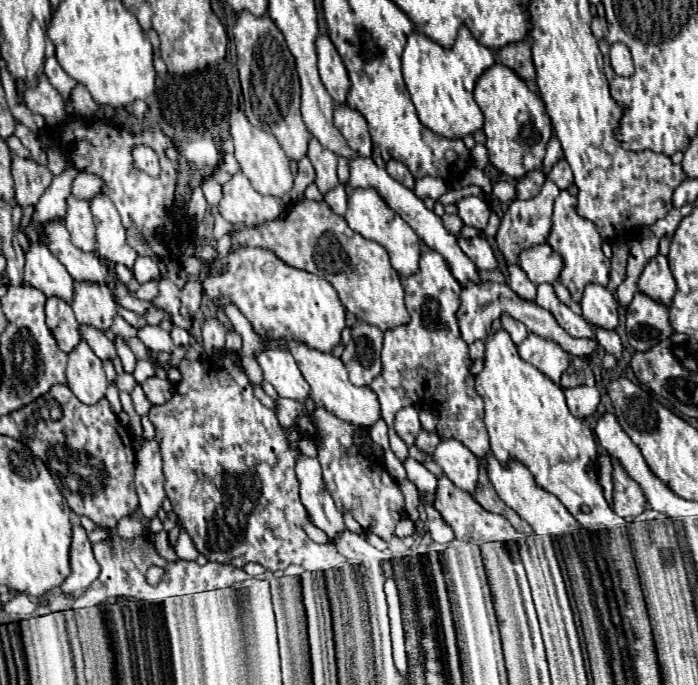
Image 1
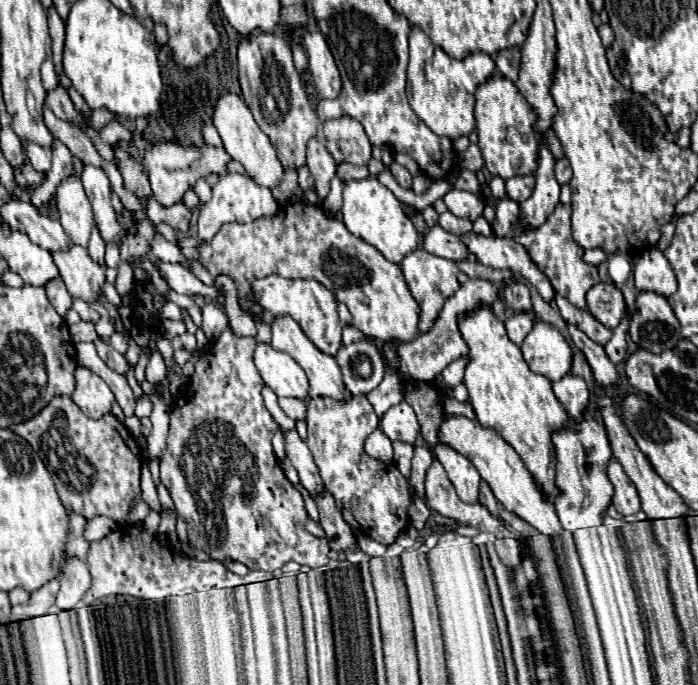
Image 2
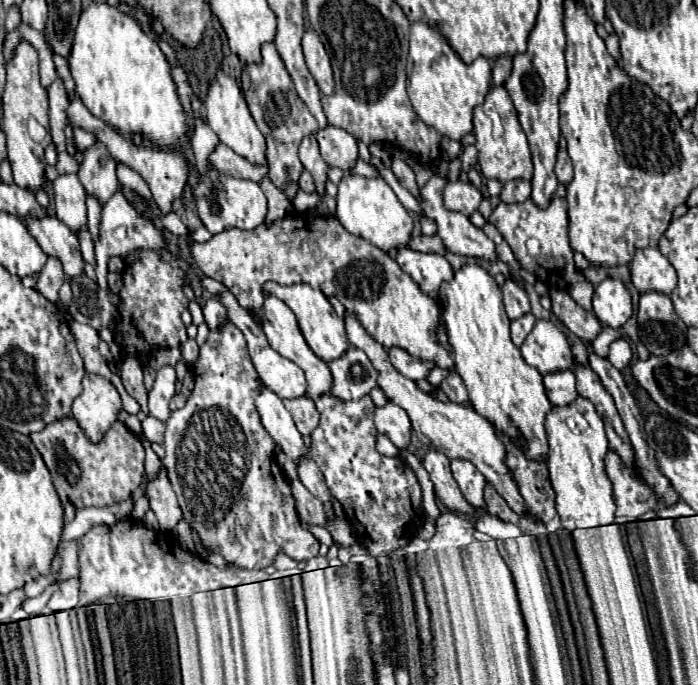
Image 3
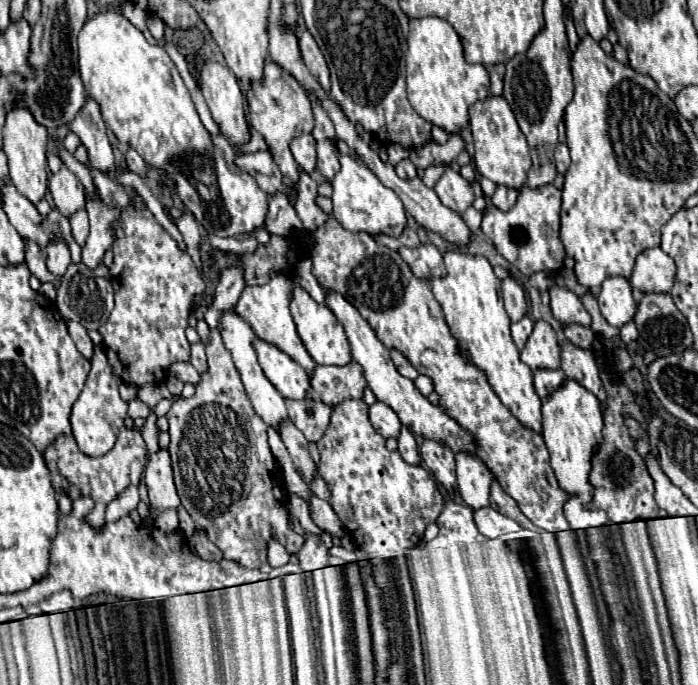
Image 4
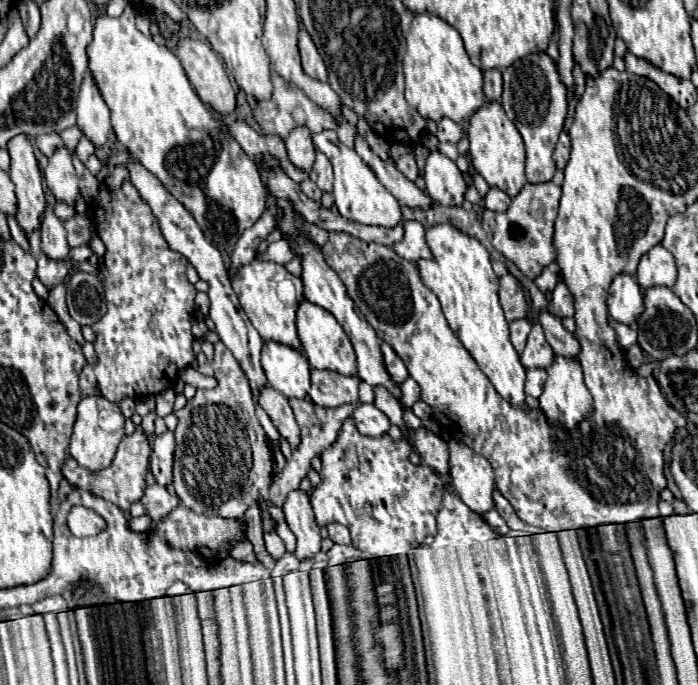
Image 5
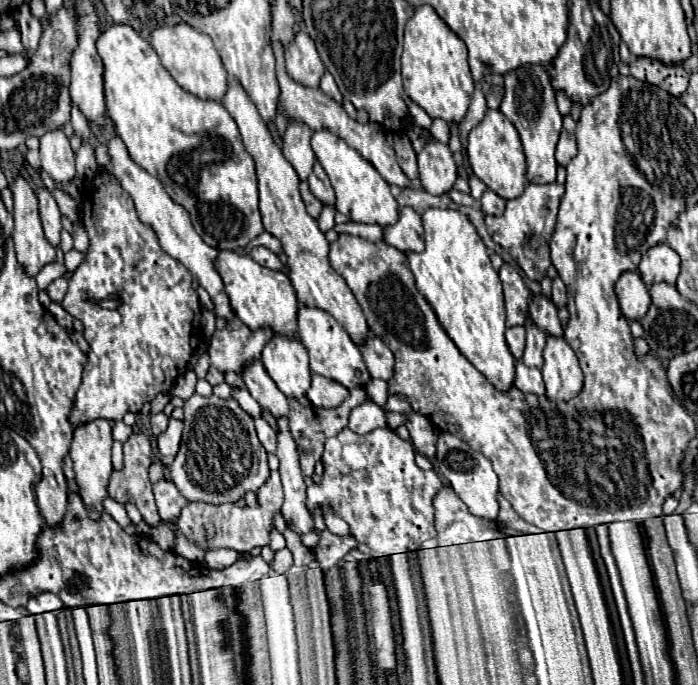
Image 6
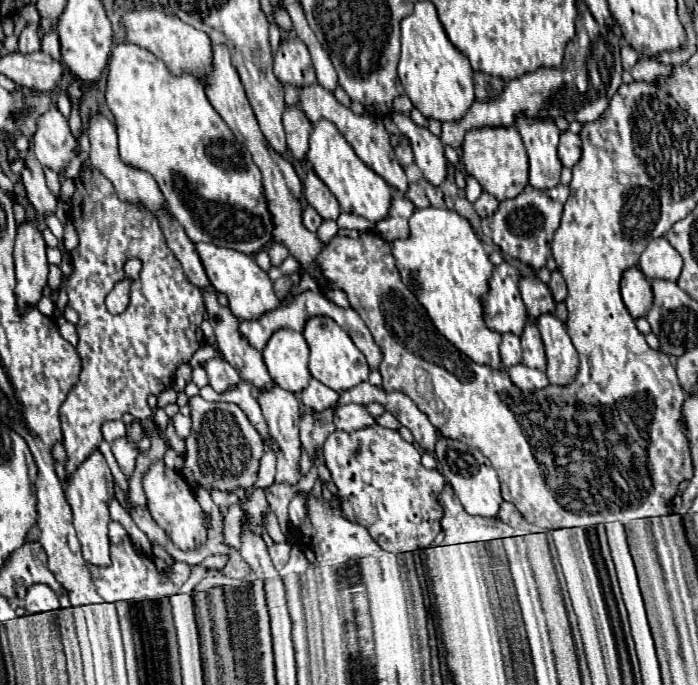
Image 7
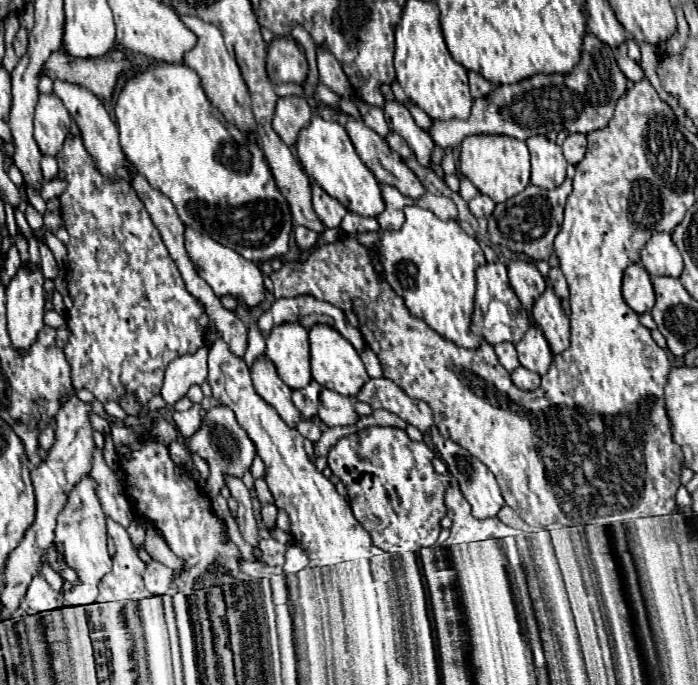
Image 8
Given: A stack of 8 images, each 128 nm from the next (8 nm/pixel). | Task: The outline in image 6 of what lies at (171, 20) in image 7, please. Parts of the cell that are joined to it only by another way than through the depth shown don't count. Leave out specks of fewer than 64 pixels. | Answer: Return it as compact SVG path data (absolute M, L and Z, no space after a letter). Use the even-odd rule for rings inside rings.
M176 24L176 26L160 26L154 32L150 32L148 42L156 48L162 64L172 72L174 80L188 92L200 98L210 98L220 102L226 94L228 82L226 82L226 70L222 66L222 60L210 40L210 36L204 36L202 32L194 30L188 24Z

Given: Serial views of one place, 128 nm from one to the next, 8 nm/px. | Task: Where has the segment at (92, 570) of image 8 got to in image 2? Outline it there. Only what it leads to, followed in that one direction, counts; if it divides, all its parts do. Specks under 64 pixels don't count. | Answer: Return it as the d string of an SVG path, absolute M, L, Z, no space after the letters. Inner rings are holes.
M78 364L74 370L74 380L76 380L76 390L72 394L72 400L80 406L80 410L86 416L100 418L106 412L110 412L114 394L98 374Z

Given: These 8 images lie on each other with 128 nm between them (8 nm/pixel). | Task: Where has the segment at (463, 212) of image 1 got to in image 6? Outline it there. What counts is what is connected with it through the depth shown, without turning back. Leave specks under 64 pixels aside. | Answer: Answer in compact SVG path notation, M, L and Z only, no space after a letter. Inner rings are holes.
M432 140L418 154L420 180L426 192L434 196L448 194L456 182L456 164L446 144Z

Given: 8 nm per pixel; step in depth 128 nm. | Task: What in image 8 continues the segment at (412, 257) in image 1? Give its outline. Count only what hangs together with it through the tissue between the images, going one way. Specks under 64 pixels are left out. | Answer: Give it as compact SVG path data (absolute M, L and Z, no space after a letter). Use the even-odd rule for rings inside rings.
M312 116L310 126L300 130L298 142L296 142L298 158L304 166L304 172L310 176L310 180L318 182L332 198L336 198L346 210L360 214L360 216L378 216L384 212L384 198L378 180L374 174L364 166L360 156L356 154L346 130L334 122L324 120L320 116Z

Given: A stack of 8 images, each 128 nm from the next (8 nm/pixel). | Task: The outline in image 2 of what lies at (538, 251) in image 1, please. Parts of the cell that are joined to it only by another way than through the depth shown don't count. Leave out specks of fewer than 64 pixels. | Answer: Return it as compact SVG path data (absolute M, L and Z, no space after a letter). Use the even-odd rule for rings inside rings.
M474 232L462 236L464 244L468 244L470 252L476 252L478 260L486 266L498 268L498 270L512 270L522 274L538 292L540 296L550 302L554 298L554 288L550 284L550 280L542 274L542 270L534 264L534 260L530 258L528 250L514 242L512 238L498 238L498 236L476 236Z

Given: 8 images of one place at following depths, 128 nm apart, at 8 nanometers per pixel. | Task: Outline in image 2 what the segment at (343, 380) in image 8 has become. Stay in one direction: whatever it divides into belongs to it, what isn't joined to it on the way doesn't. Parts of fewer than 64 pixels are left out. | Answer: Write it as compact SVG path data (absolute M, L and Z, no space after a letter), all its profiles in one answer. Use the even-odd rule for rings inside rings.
M270 274L266 278L252 282L252 300L262 308L262 312L254 316L256 322L272 324L274 318L288 314L300 324L302 332L316 344L316 348L320 348L324 354L336 356L336 352L340 349L340 340L342 340L340 336L342 324L340 324L338 310L336 310L338 306L336 298L324 284L312 278L292 280L292 278L282 278L278 274Z

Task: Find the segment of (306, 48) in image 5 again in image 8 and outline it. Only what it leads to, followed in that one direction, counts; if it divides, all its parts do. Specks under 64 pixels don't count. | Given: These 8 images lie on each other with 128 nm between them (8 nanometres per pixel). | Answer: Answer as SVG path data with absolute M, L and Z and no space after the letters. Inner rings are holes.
M274 38L270 42L266 68L274 84L302 84L308 74L306 56L292 38Z

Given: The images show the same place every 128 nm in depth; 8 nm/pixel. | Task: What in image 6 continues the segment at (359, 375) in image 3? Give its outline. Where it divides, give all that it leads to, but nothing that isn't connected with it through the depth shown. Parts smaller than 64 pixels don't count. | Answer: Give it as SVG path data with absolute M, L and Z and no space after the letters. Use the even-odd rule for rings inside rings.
M312 374L312 388L306 396L318 408L336 408L348 396L348 388L320 374Z

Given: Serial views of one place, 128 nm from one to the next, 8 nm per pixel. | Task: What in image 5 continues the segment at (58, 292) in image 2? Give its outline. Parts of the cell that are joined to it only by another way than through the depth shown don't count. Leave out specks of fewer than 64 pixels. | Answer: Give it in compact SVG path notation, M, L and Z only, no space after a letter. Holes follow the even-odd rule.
M46 208L46 218L42 220L42 250L50 260L70 262L70 246L66 242L66 230L62 220L54 216L52 208Z

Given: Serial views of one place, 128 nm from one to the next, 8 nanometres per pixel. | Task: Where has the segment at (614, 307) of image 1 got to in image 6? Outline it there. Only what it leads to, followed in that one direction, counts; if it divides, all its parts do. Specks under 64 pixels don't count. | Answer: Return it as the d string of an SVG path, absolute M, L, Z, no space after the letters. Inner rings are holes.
M624 272L616 282L616 296L622 316L630 320L640 320L650 308L650 294L638 272Z

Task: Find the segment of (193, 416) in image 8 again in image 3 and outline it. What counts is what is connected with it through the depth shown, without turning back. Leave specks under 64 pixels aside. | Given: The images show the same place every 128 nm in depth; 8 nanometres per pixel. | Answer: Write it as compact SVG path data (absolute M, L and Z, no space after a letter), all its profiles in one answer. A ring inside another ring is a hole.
M164 468L156 476L156 480L146 482L144 492L150 500L150 508L154 510L156 518L160 522L160 530L170 532L182 520L182 510L178 506L176 494L172 492L172 486L168 484L168 476L166 476Z

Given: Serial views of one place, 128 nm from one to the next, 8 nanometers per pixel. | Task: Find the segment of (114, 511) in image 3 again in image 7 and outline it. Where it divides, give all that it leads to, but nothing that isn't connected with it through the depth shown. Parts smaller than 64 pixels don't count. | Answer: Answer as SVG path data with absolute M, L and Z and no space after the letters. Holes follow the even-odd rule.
M156 460L144 476L144 492L148 498L148 510L166 536L180 550L196 550L206 542L206 522L202 520L202 508L192 494L192 488L186 484L182 474L164 466L162 460Z

